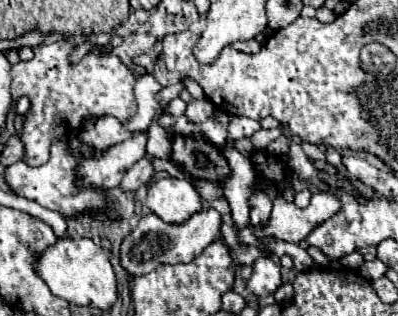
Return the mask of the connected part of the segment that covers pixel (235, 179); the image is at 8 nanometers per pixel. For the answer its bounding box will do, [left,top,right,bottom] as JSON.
[221,143,255,229]

